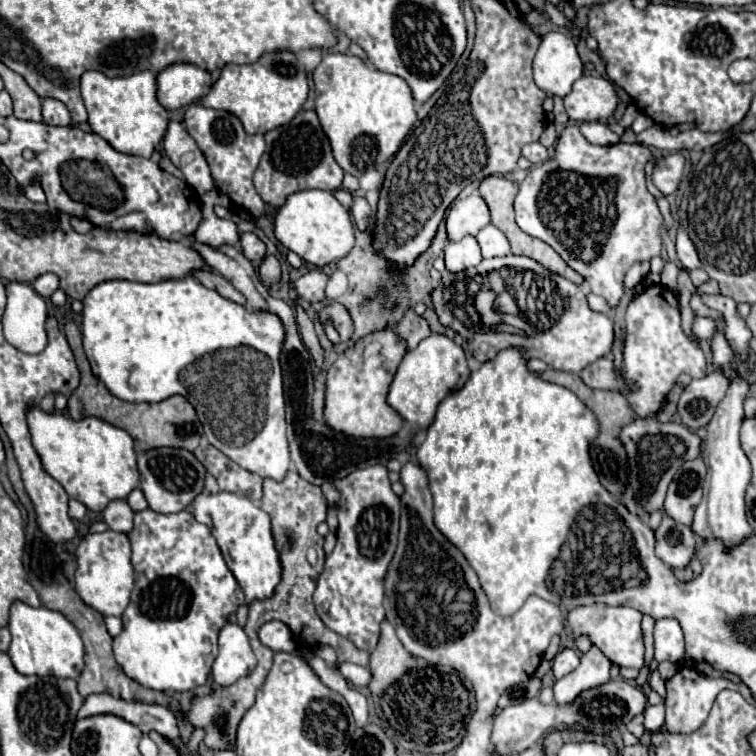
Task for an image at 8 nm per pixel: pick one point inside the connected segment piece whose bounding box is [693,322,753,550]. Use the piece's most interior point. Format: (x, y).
(720, 515)

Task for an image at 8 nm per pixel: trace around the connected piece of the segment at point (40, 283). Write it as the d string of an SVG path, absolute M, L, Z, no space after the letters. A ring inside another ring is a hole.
M41 274L35 278L33 282L33 288L43 296L43 298L49 298L57 288L59 288L59 278L55 274Z

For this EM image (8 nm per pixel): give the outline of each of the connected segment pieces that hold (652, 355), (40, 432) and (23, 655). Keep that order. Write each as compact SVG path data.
M661 284L649 286L631 300L625 322L627 338L623 352L623 376L633 380L633 384L637 386L635 392L625 392L625 396L637 416L647 418L659 412L665 396L675 386L679 374L703 378L707 374L707 360L699 356L699 346L695 346L681 330L677 296Z
M37 406L29 408L27 420L33 446L41 456L45 472L65 488L69 498L79 500L93 512L103 512L109 502L123 500L135 488L139 488L133 440L125 430L115 428L99 418L83 418L75 422L61 412L45 414Z
M23 602L11 604L11 618L9 618L9 630L13 634L9 658L19 674L25 676L57 676L57 678L79 678L85 660L83 660L83 640L77 632L77 628L55 610L49 610L45 606L31 608Z

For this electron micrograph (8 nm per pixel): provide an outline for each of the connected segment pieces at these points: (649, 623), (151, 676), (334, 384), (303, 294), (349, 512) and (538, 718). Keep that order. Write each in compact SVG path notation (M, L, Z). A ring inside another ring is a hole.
M643 616L641 628L643 628L643 638L645 638L645 666L651 666L653 662L653 624L655 620L651 616Z
M149 508L137 512L129 540L133 550L135 588L127 610L123 612L123 632L113 640L115 660L129 678L145 688L161 692L193 690L207 682L217 658L217 634L225 626L227 616L245 602L245 596L227 568L211 530L197 522L187 510L179 514L159 514Z
M393 330L373 332L337 358L327 372L327 396L325 396L325 422L357 438L387 438L397 434L405 420L387 404L387 392L393 382L393 376L403 360L407 346Z
M311 270L295 282L295 292L297 292L299 298L303 298L311 304L317 304L317 302L325 300L327 282L329 282L329 276L325 272Z
M383 464L355 470L347 478L337 480L335 486L343 492L343 498L337 504L337 546L333 554L327 556L313 600L319 618L329 630L349 638L357 648L371 652L377 646L379 624L385 618L383 580L397 548L401 500L391 490L389 470ZM371 586L377 586L379 590L373 592Z
M609 680L597 688L583 690L569 706L557 706L555 702L543 704L537 698L529 698L515 701L512 705L503 708L495 716L493 734L491 740L497 746L501 754L511 752L523 752L529 746L533 746L539 738L543 738L549 732L563 727L572 728L581 726L585 732L593 734L609 734L611 730L625 726L633 716L641 714L647 706L647 698L641 688L625 682L625 680Z

